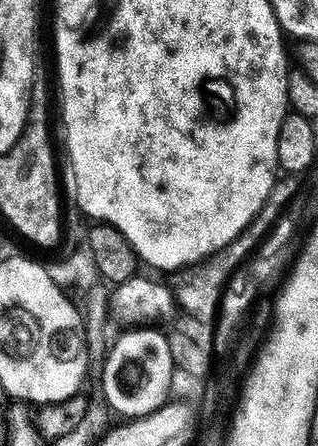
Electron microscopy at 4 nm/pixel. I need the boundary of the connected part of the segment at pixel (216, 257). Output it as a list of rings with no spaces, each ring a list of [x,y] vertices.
[[[284,175],[275,180],[272,189],[269,191],[268,199],[265,200],[265,205],[253,217],[252,223],[248,225],[237,236],[232,243],[225,244],[224,247],[214,252],[209,257],[202,261],[198,261],[194,265],[186,265],[182,269],[175,270],[170,279],[171,293],[175,298],[175,304],[186,313],[190,313],[193,319],[200,325],[207,327],[215,324],[217,316],[217,308],[220,303],[224,286],[227,284],[230,276],[233,275],[238,267],[253,254],[253,251],[262,243],[268,232],[271,230],[274,223],[283,214],[282,208],[288,201],[289,203],[295,198],[300,183],[295,176]]]

